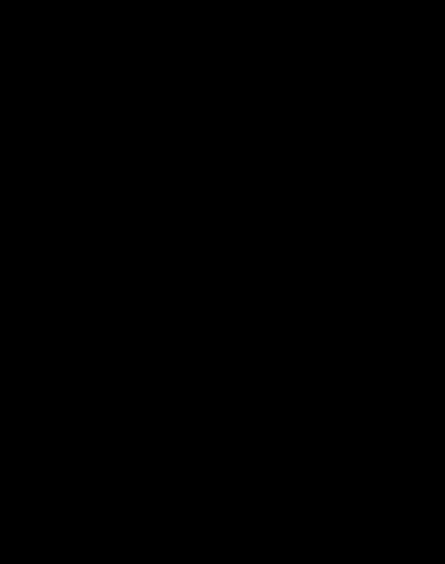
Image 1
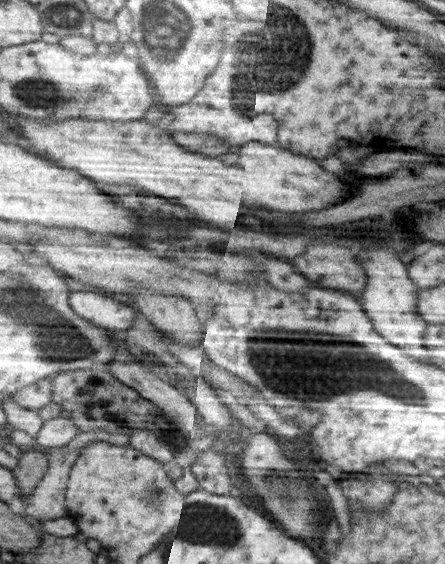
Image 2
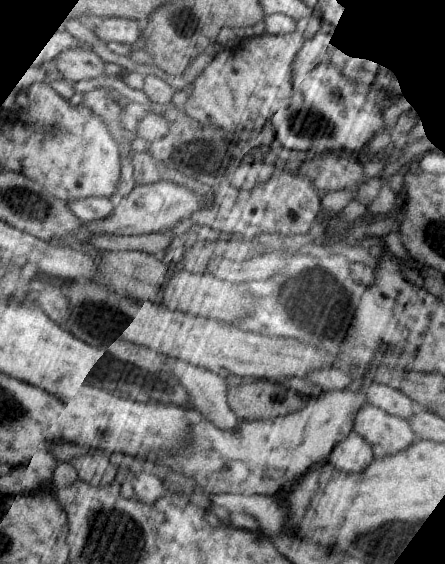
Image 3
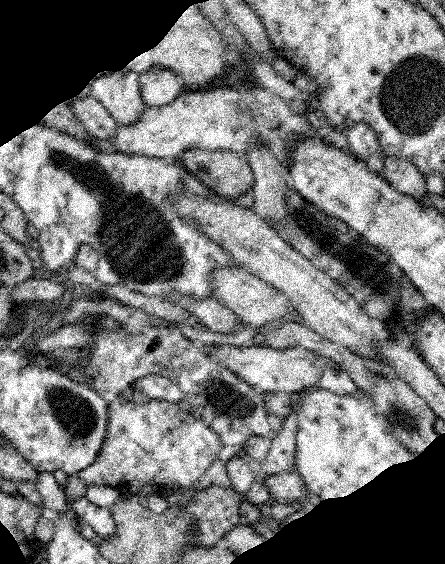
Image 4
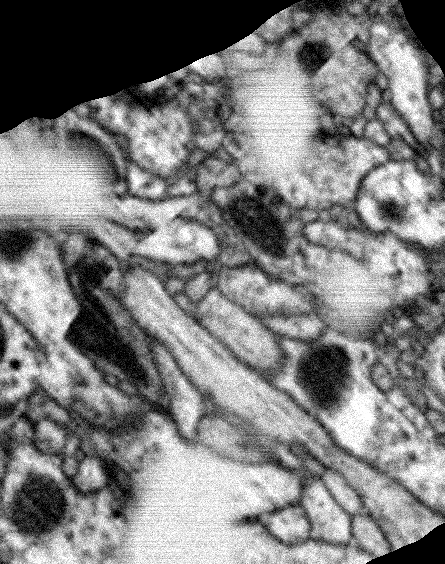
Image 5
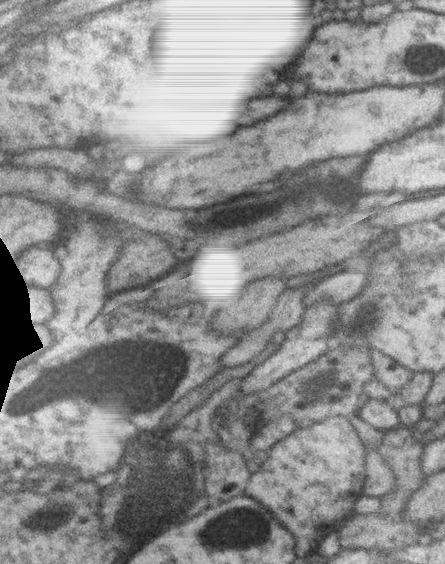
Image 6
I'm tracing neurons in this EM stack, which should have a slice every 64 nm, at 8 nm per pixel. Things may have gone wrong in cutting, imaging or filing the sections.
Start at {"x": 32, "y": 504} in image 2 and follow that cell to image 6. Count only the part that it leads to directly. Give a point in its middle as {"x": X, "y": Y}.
{"x": 379, "y": 481}

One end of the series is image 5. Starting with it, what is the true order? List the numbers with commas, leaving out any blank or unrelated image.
5, 3, 4, 6, 2

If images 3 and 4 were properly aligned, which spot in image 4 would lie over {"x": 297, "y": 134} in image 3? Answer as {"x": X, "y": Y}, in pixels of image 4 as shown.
{"x": 93, "y": 408}

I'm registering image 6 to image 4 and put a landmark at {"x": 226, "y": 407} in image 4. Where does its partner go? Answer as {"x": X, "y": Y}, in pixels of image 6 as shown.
{"x": 319, "y": 392}

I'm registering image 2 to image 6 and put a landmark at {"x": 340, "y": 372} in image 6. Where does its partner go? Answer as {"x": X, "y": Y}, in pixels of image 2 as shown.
{"x": 89, "y": 392}

